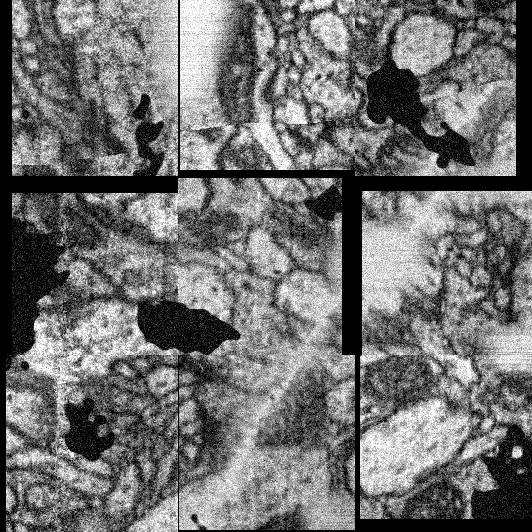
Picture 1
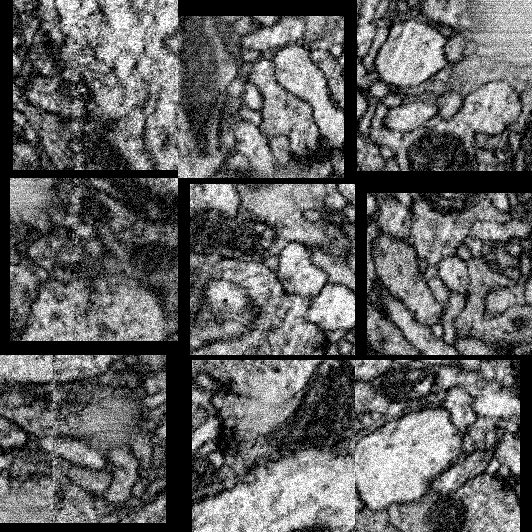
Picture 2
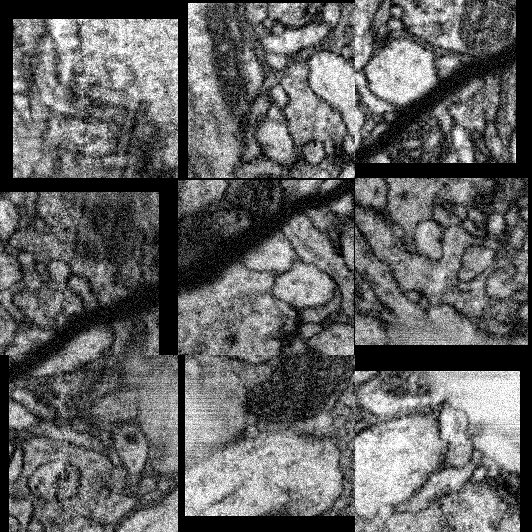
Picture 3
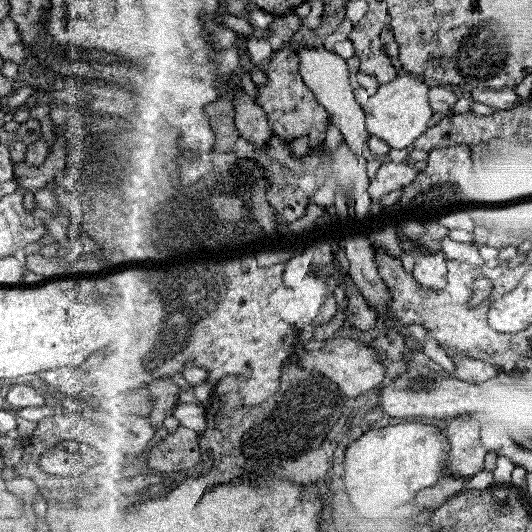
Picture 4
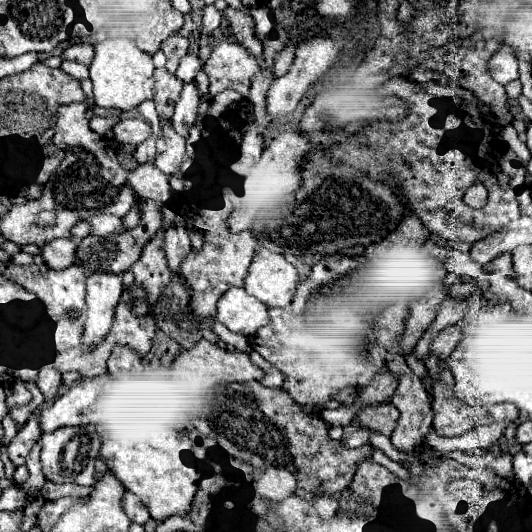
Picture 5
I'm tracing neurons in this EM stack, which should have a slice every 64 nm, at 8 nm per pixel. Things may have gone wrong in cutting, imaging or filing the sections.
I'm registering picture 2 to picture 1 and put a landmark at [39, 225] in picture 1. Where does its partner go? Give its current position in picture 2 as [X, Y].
[51, 200]

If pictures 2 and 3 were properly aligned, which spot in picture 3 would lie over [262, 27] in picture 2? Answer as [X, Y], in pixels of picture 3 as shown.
[292, 28]

